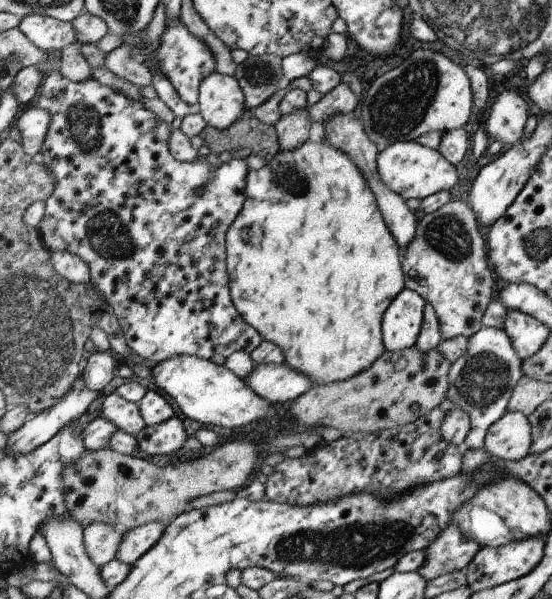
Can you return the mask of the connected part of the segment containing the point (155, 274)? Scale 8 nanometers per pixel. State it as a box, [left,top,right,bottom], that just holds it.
[34,50,262,364]

